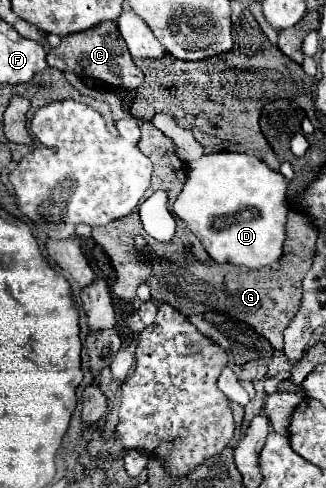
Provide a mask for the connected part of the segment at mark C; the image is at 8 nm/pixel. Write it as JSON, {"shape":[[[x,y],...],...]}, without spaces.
{"shape":[[[114,20],[100,22],[80,34],[68,34],[66,38],[62,38],[62,44],[58,48],[48,50],[46,62],[48,62],[48,66],[58,68],[62,72],[74,72],[74,74],[84,72],[84,76],[92,76],[96,80],[102,80],[106,84],[126,88],[126,90],[138,88],[144,80],[144,74],[134,64],[134,60],[126,48],[126,42],[122,40]]]}

